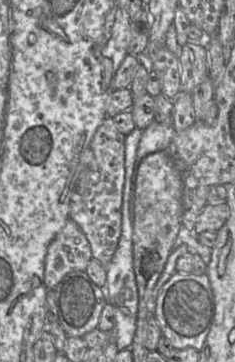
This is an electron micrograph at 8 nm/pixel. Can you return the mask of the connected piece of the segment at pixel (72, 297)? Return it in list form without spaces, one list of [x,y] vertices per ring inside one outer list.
[[[85,271],[68,273],[51,291],[54,292],[58,323],[67,337],[82,337],[98,328],[100,316],[106,302],[101,288],[91,281]]]

